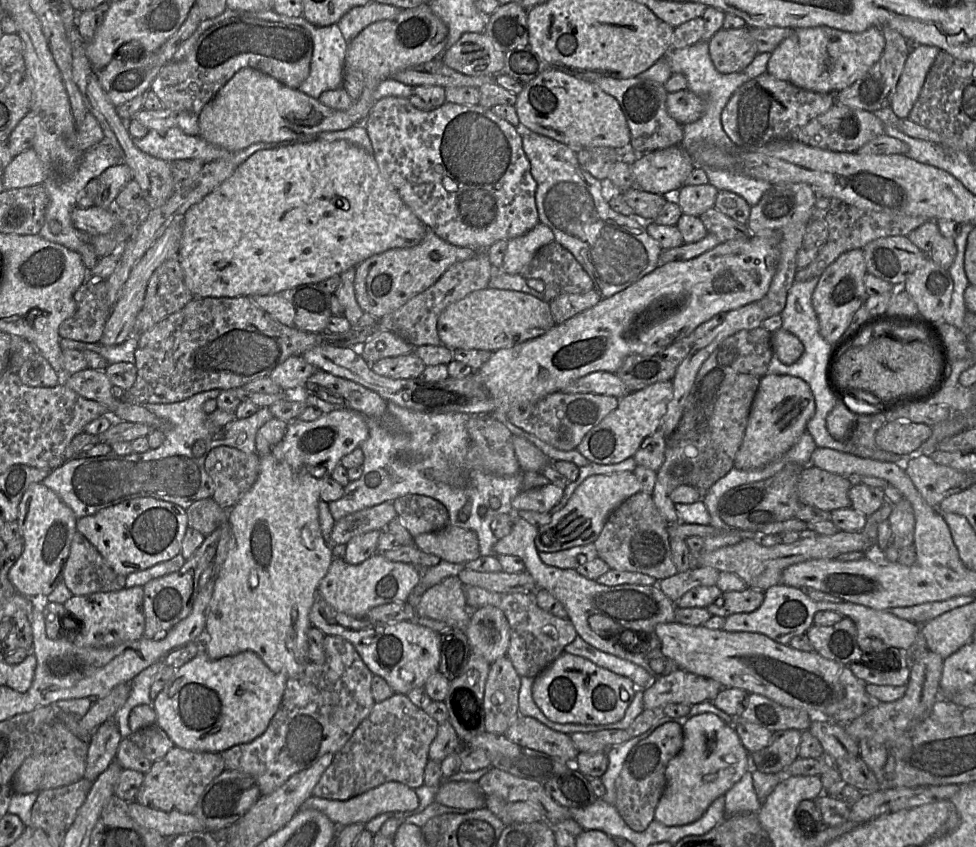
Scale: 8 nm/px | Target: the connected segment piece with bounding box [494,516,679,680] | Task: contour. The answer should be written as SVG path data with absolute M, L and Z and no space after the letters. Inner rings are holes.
M518 516L514 522L511 532L498 539L494 545L494 551L496 554L514 555L522 559L525 565L525 571L528 572L534 579L537 589L545 589L552 594L557 600L559 600L565 607L568 613L568 619L573 623L577 634L588 644L596 649L617 656L626 660L626 655L630 650L611 647L603 643L603 639L607 636L613 636L620 631L626 631L627 628L635 629L642 635L642 639L648 641L648 659L649 670L638 662L633 662L643 667L653 679L659 679L667 676L670 673L678 670L677 664L666 657L661 651L661 642L655 633L655 628L659 624L666 624L676 622L675 609L676 604L671 601L658 587L658 585L636 585L636 584L621 584L616 586L606 586L598 583L598 581L590 580L578 573L575 569L560 569L554 566L546 565L539 557L539 551L535 546L535 538L538 534L538 528L530 524L520 516Z

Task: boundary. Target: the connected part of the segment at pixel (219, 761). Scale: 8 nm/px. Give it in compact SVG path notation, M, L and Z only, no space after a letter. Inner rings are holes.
M173 747L163 758L151 764L149 771L144 774L135 801L162 811L192 813L205 788L224 770L225 763L220 753L196 752Z

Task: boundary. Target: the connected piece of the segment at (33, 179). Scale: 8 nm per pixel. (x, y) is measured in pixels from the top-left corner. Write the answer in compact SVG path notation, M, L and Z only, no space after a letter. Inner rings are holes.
M33 148L12 158L2 175L5 190L43 184L48 178L46 168Z

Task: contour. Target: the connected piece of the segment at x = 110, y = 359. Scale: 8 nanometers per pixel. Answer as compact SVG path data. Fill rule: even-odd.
M132 334L126 341L119 345L106 346L100 342L88 343L82 341L75 341L71 339L60 339L60 347L62 350L77 349L79 351L91 350L100 354L106 359L108 364L118 362L130 362L135 361L135 350L138 345L139 337L141 334Z

